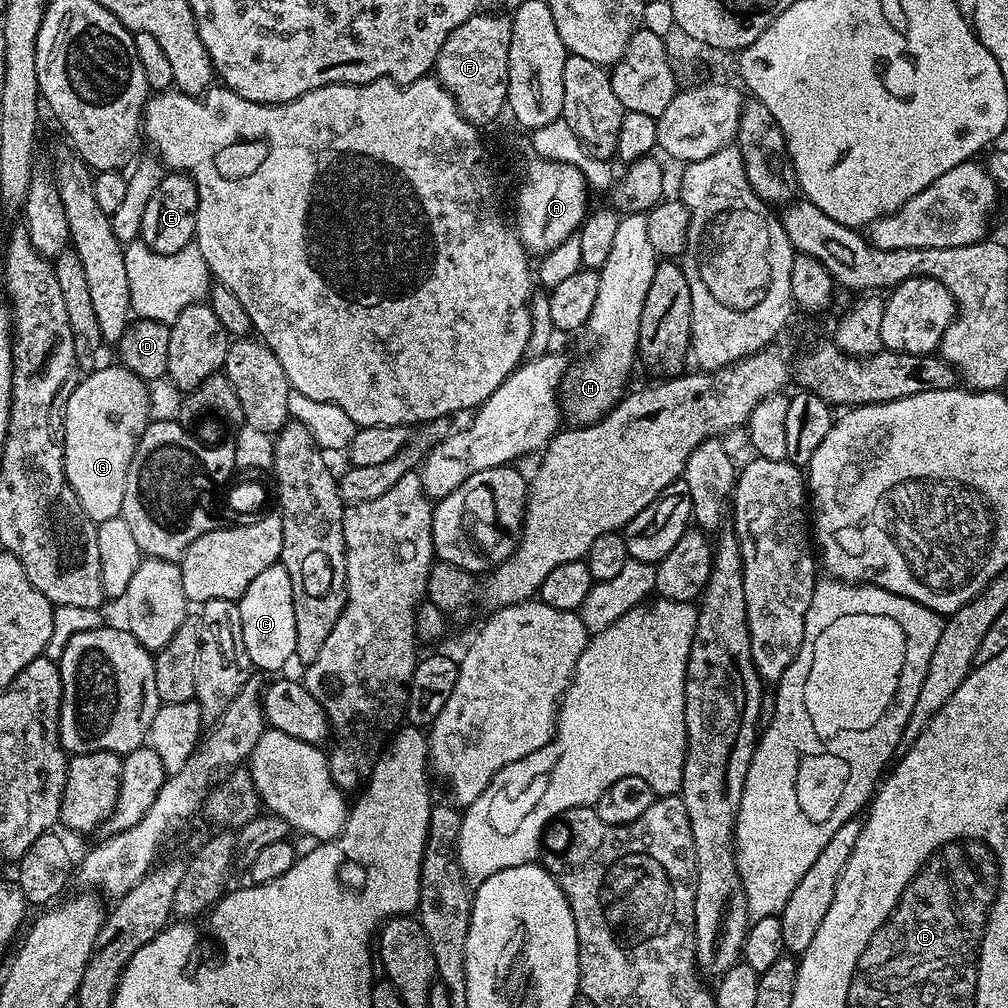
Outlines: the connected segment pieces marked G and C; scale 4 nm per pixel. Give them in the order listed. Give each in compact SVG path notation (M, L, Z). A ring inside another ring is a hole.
M100 366L89 371L72 391L64 407L64 473L74 494L78 494L78 502L82 502L82 510L86 510L97 526L120 515L122 494L126 494L126 474L130 470L134 450L153 415L152 400L148 397L149 385L130 369L115 367Z
M277 562L266 566L238 601L242 618L242 642L246 642L246 654L250 654L253 669L276 672L296 655L294 646L294 590L290 574Z

